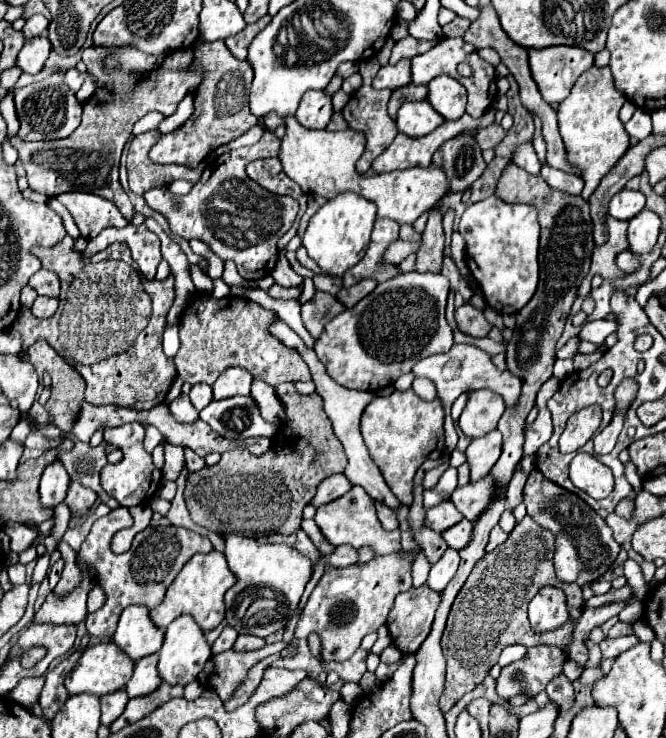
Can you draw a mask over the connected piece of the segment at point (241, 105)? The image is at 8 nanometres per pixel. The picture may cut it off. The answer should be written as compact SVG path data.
M203 41L195 49L195 67L201 71L201 83L195 91L195 111L177 131L163 135L151 149L149 157L155 163L183 163L197 167L217 147L241 137L257 125L257 117L249 111L249 87L253 71L247 61L237 61L223 41Z

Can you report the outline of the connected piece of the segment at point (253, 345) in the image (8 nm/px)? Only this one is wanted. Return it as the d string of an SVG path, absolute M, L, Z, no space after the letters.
M195 293L185 305L179 319L181 347L175 355L179 377L189 383L213 385L215 379L227 367L243 367L255 379L263 379L267 385L281 385L287 381L309 381L309 367L297 351L285 347L271 331L269 323L277 319L277 313L265 309L243 297L215 299L209 293Z

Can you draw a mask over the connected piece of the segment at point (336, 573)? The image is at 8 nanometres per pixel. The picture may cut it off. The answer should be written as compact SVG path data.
M399 553L389 557L375 557L369 563L341 569L327 565L323 577L301 611L295 637L307 639L311 633L317 633L321 639L323 661L349 659L359 649L361 639L367 633L373 633L385 625L397 593L411 587L411 559L411 553Z

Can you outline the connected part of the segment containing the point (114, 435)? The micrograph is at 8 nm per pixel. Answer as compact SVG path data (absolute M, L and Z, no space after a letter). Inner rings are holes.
M123 423L121 427L113 427L104 432L104 441L121 449L123 459L115 465L107 463L101 469L101 487L113 499L117 499L121 505L127 505L127 507L149 501L161 485L161 473L155 469L151 455L143 449L143 437L145 437L145 427L141 423Z

